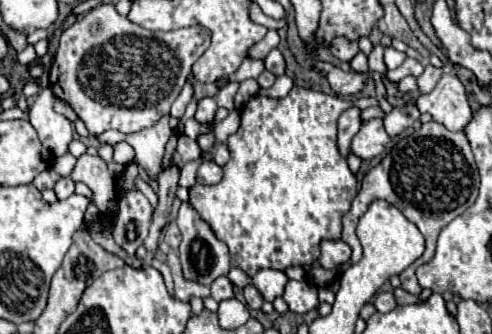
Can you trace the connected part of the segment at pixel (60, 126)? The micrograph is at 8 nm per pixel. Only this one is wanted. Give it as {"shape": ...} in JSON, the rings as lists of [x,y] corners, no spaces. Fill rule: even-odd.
{"shape":[[[43,89],[35,97],[29,109],[29,121],[35,127],[41,143],[55,155],[67,153],[67,147],[73,139],[73,125],[67,117],[55,113],[53,109],[53,91]]]}

